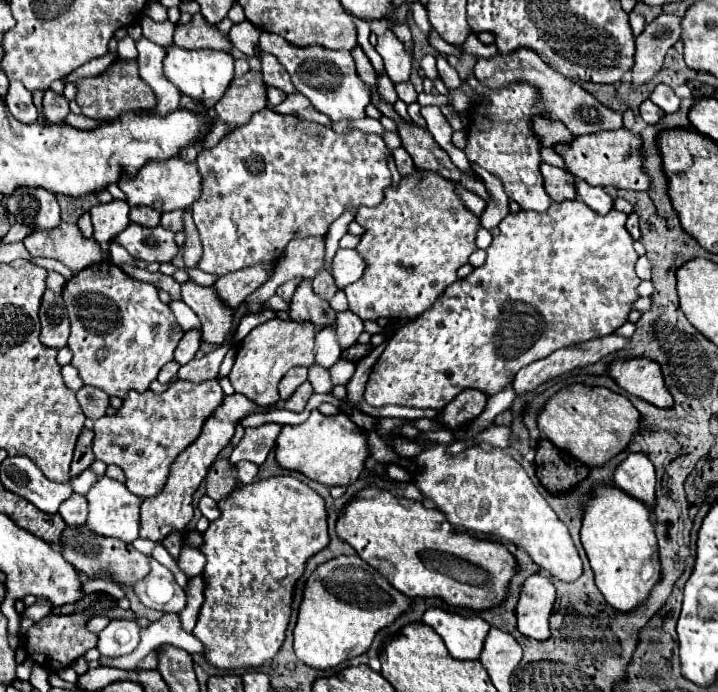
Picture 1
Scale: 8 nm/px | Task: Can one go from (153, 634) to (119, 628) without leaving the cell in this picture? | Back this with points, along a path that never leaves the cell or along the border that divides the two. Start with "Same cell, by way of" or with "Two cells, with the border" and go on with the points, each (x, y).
Two cells, with the border (102, 655), (110, 657), (119, 657), (127, 654), (132, 654), (137, 649), (137, 646), (140, 642), (140, 629)

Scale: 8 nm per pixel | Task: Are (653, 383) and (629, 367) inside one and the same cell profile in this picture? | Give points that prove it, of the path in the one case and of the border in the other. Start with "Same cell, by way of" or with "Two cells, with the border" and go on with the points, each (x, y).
Same cell, by way of (640, 377)

